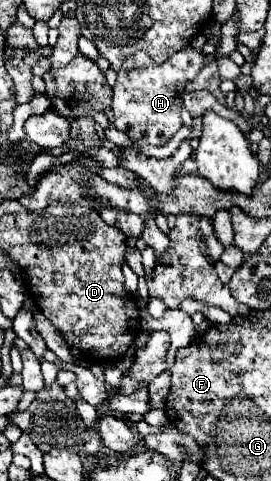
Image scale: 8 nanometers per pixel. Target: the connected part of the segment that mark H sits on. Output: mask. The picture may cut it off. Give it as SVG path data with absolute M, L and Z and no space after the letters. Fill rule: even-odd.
M185 48L175 52L167 62L155 64L147 54L137 52L123 62L117 72L117 84L113 86L113 116L115 128L127 134L139 144L163 146L169 138L183 126L181 122L181 96L185 84L191 82L203 68L203 52L195 48Z

